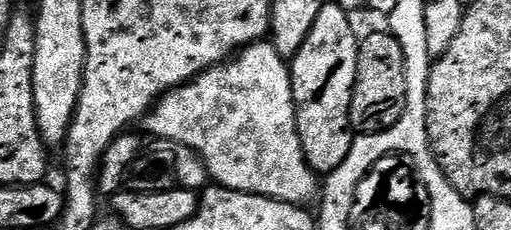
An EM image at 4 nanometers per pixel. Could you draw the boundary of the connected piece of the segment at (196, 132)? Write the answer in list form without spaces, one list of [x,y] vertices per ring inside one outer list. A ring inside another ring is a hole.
[[[269,41],[252,43],[226,63],[210,67],[187,83],[174,87],[146,112],[146,119],[151,137],[189,145],[189,149],[196,151],[207,167],[208,176],[220,187],[300,205],[310,204],[310,199],[314,195],[316,198],[320,190],[320,180],[305,161],[301,137],[297,133],[291,68],[288,60],[282,59]]]

